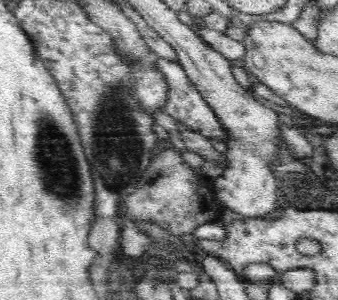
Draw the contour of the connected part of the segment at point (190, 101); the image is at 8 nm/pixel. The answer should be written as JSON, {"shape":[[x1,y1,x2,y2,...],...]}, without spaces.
{"shape":[[157,58,161,71,165,74,165,79,169,84,169,103,166,106,165,113,171,115,176,121,182,123,184,126,189,127,191,130,197,131,199,134,212,138,215,140,230,141,230,132,228,128,220,122,220,118,213,108,206,104,204,96,197,90,197,86,192,82,184,68,179,62,167,60,164,58]]}

